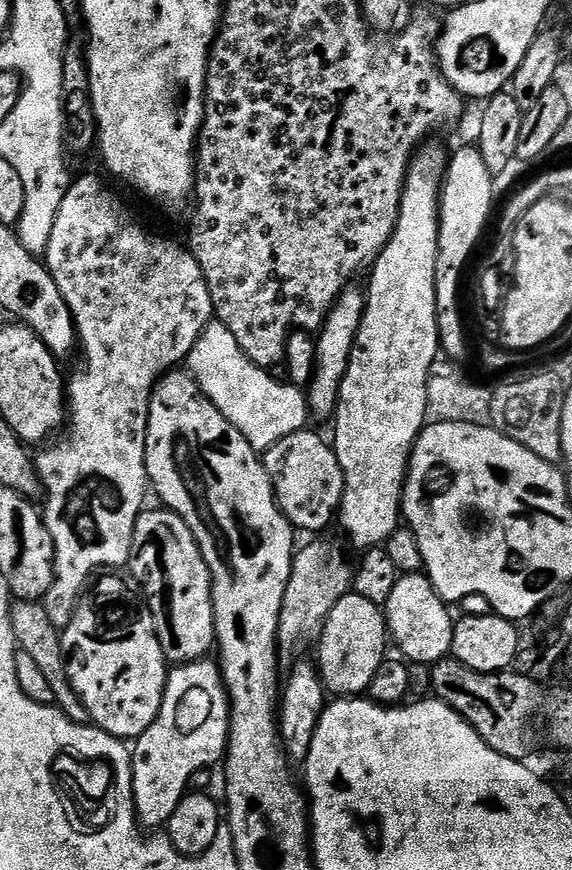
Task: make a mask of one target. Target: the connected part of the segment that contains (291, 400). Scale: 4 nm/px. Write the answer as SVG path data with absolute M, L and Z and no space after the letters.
M213 322L206 326L202 338L198 338L194 350L190 350L186 368L187 371L191 372L192 377L196 379L208 401L214 406L218 406L220 413L243 434L246 442L250 442L250 446L261 454L274 447L280 439L286 438L287 435L309 427L310 413L307 395L291 382L279 384L272 377L273 373L271 371L250 362L250 358L246 358L246 354L242 350L242 346L238 346L234 334L230 334L230 330L226 330L226 326L222 323Z

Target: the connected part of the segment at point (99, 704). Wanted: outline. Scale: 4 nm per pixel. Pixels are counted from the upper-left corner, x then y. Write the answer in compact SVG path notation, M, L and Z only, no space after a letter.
M120 574L101 576L104 577L96 585L93 583L87 595L77 603L72 621L68 628L63 629L60 641L64 651L64 669L68 671L78 698L86 706L91 723L111 736L132 742L152 725L154 718L158 718L170 664L164 658L154 618L141 589L131 579L123 580Z

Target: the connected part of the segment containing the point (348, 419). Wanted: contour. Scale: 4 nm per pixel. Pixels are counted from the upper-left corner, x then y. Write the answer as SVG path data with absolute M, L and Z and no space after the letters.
M424 146L413 155L411 164L408 165L408 177L404 180L404 192L400 196L400 214L394 234L390 242L382 250L380 257L370 269L367 277L368 288L366 287L366 299L364 302L364 317L360 323L360 329L356 335L356 341L350 354L350 362L346 374L342 378L340 387L340 401L336 404L336 442L334 449L338 462L341 463L342 474L345 476L344 497L338 511L338 522L344 527L344 532L348 535L348 540L359 550L369 548L379 548L387 545L388 540L402 524L402 505L404 503L404 483L408 481L408 463L412 457L412 448L416 445L420 431L424 429L427 418L427 382L433 375L436 367L436 355L441 355L440 331L438 330L438 314L436 313L436 271L438 270L438 250L440 249L440 190L444 183L446 171L446 152L440 148L428 148Z

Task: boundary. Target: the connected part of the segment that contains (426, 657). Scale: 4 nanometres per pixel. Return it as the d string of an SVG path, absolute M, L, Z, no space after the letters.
M401 575L398 586L394 586L394 591L383 609L391 643L400 647L399 655L405 661L413 665L431 666L451 653L454 616L448 613L448 608L449 605L434 590L427 575Z

